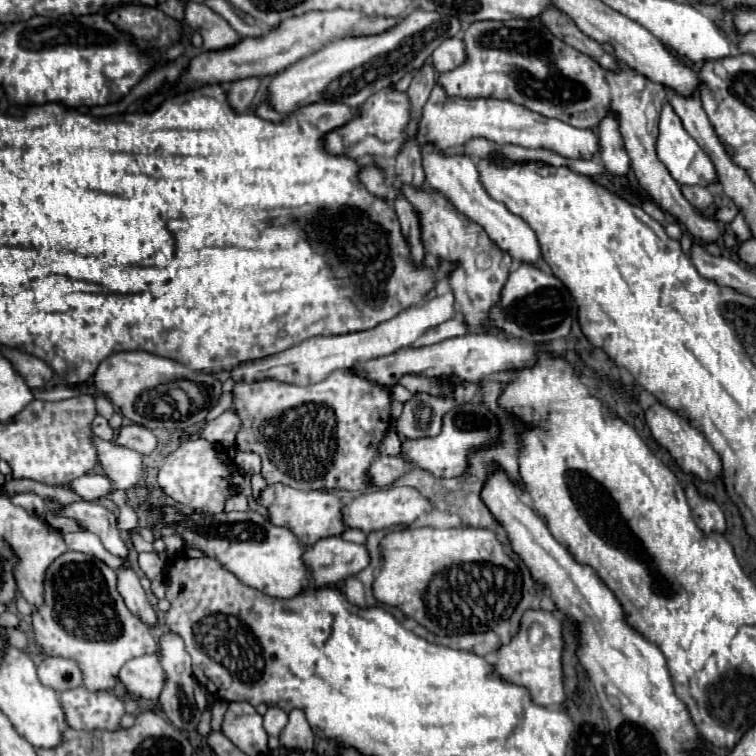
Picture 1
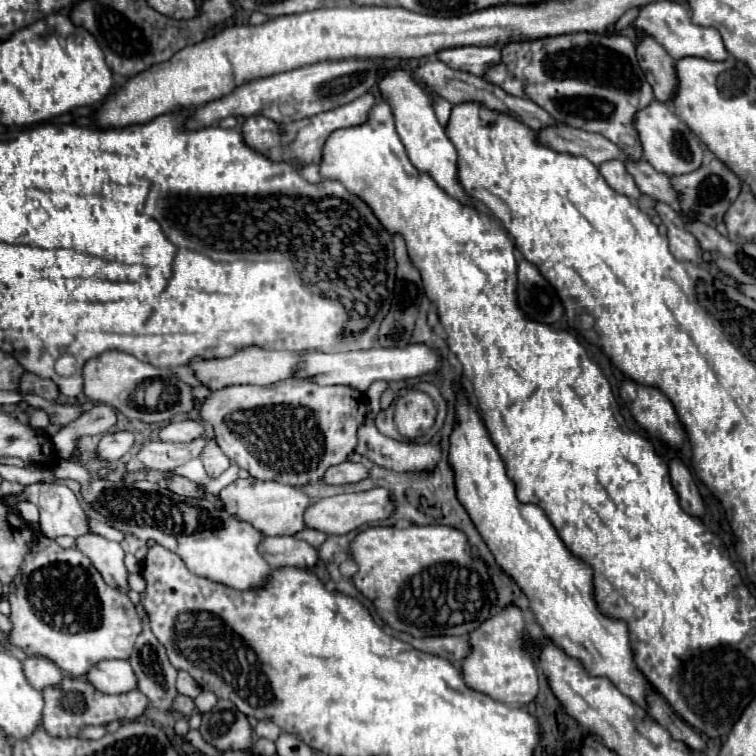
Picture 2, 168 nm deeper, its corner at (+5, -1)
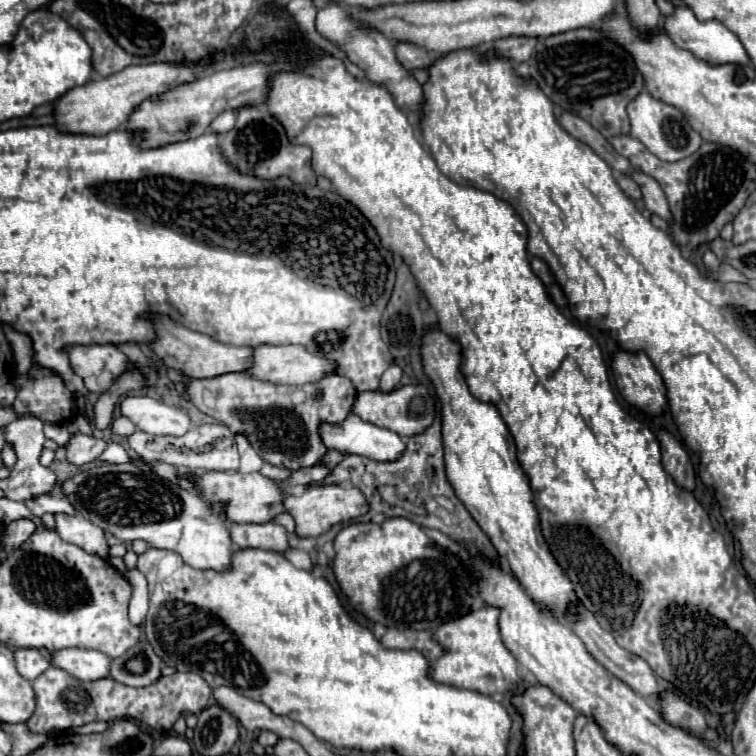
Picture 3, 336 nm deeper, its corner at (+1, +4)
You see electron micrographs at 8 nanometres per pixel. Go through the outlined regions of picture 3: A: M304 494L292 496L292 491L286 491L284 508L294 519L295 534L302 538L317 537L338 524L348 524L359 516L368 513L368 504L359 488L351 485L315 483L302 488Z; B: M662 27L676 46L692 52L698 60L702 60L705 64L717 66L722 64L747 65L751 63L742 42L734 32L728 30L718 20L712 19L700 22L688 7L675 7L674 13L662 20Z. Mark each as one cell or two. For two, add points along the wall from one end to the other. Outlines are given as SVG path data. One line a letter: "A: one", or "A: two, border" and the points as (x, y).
A: one
B: one

